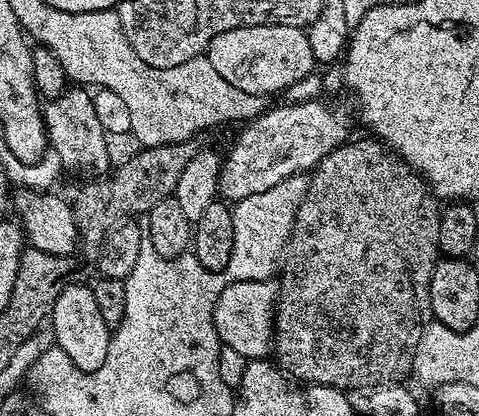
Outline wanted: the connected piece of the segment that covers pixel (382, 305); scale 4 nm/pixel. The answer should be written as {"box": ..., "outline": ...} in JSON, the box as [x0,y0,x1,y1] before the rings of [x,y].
{"box":[274,137,441,392],"outline":[[[375,137],[360,138],[357,142],[345,141],[334,148],[316,165],[308,178],[308,191],[302,204],[296,209],[295,241],[308,245],[308,274],[300,278],[300,283],[292,291],[279,299],[275,310],[274,358],[281,370],[293,379],[304,384],[334,386],[337,390],[349,392],[354,389],[367,389],[371,386],[399,383],[412,372],[414,352],[418,340],[422,340],[425,326],[432,318],[430,308],[430,276],[438,261],[438,224],[440,223],[441,203],[428,188],[427,182],[400,157],[394,150],[388,149]]]}

